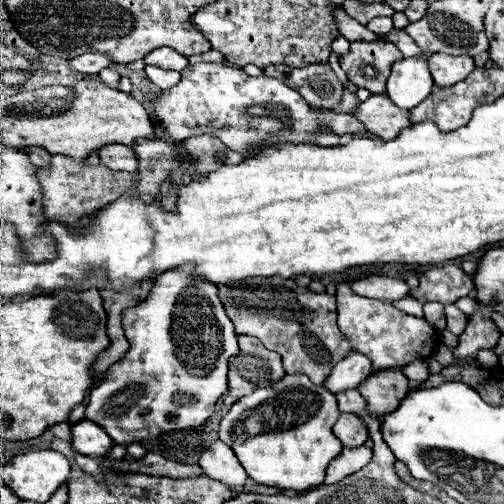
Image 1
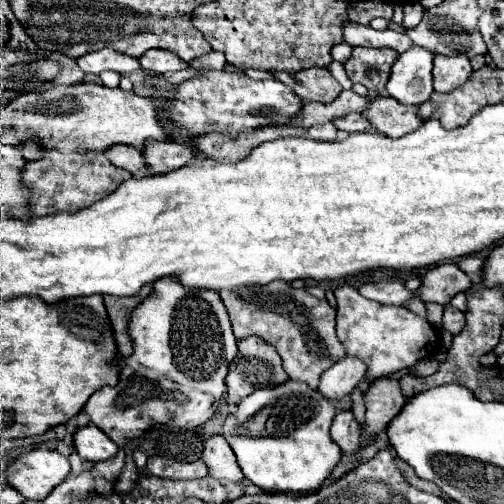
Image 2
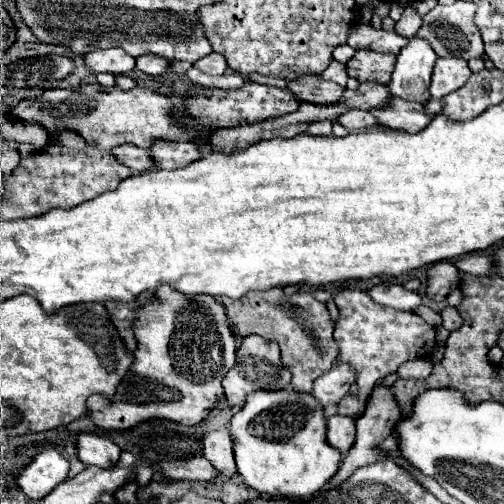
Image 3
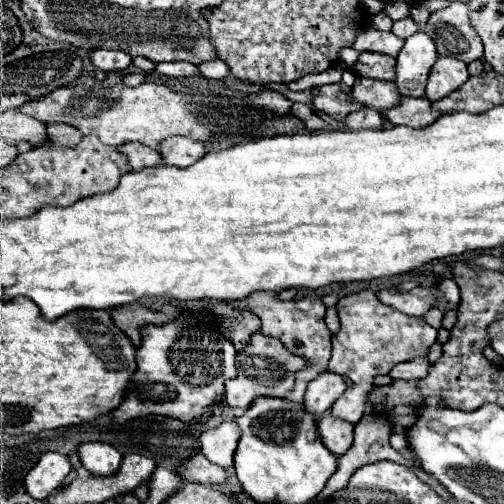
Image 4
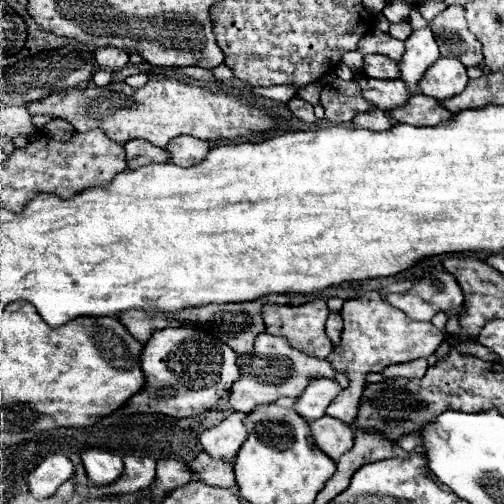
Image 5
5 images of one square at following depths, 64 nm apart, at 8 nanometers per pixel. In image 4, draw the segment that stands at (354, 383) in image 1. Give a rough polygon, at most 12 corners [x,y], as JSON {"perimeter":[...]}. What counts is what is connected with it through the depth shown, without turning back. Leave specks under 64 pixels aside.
{"perimeter":[[340,374],[308,384],[304,408],[320,418],[346,390]]}

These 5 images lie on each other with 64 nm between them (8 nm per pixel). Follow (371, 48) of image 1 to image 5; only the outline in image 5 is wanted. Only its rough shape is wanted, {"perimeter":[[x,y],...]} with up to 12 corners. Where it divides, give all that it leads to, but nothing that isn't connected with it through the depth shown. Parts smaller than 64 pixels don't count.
{"perimeter":[[382,54],[364,56],[370,78],[398,78],[398,64]]}

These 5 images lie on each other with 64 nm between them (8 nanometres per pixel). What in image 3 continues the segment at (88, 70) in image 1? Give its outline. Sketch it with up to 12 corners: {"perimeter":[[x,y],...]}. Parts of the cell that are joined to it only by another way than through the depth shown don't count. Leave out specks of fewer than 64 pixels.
{"perimeter":[[122,48],[86,54],[94,72],[128,74],[136,62]]}

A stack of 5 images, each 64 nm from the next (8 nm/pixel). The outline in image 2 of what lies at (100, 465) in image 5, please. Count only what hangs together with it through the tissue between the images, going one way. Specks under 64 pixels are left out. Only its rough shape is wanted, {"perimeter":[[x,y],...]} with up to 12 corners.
{"perimeter":[[94,424],[76,432],[74,448],[88,462],[112,460],[118,446]]}

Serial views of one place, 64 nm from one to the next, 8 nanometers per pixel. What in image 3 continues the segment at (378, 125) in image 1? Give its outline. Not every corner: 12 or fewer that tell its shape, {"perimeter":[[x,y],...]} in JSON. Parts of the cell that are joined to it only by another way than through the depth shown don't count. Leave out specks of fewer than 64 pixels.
{"perimeter":[[390,98],[372,110],[382,126],[418,132],[434,118],[424,104]]}

